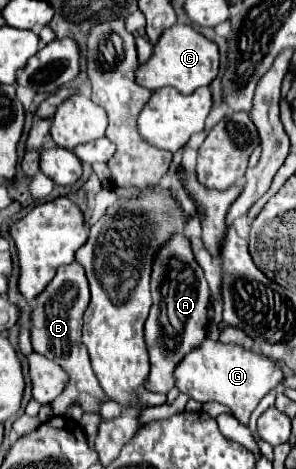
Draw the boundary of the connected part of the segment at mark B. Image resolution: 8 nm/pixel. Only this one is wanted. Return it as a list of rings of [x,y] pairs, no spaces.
[[[73,262],[73,264],[61,266],[57,270],[55,278],[49,282],[49,286],[43,290],[43,294],[39,294],[37,308],[33,310],[33,316],[31,316],[33,350],[37,354],[57,362],[71,378],[65,392],[51,404],[51,408],[53,408],[53,412],[57,412],[57,416],[63,416],[67,412],[67,408],[73,404],[77,404],[83,412],[99,414],[101,404],[109,400],[99,386],[99,380],[91,368],[89,352],[87,352],[85,344],[81,342],[83,314],[87,310],[87,304],[89,304],[89,284],[87,284],[85,272],[77,262]]]

